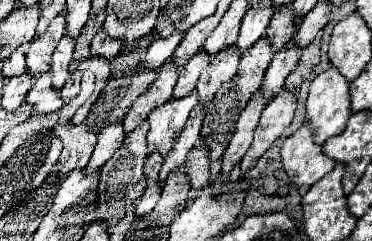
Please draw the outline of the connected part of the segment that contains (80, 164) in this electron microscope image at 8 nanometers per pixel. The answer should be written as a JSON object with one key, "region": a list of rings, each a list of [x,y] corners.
{"region":[[[71,122],[57,124],[55,134],[63,142],[61,156],[55,164],[57,174],[65,176],[75,168],[85,168],[97,144],[97,134],[91,132],[85,124],[71,124]]]}

